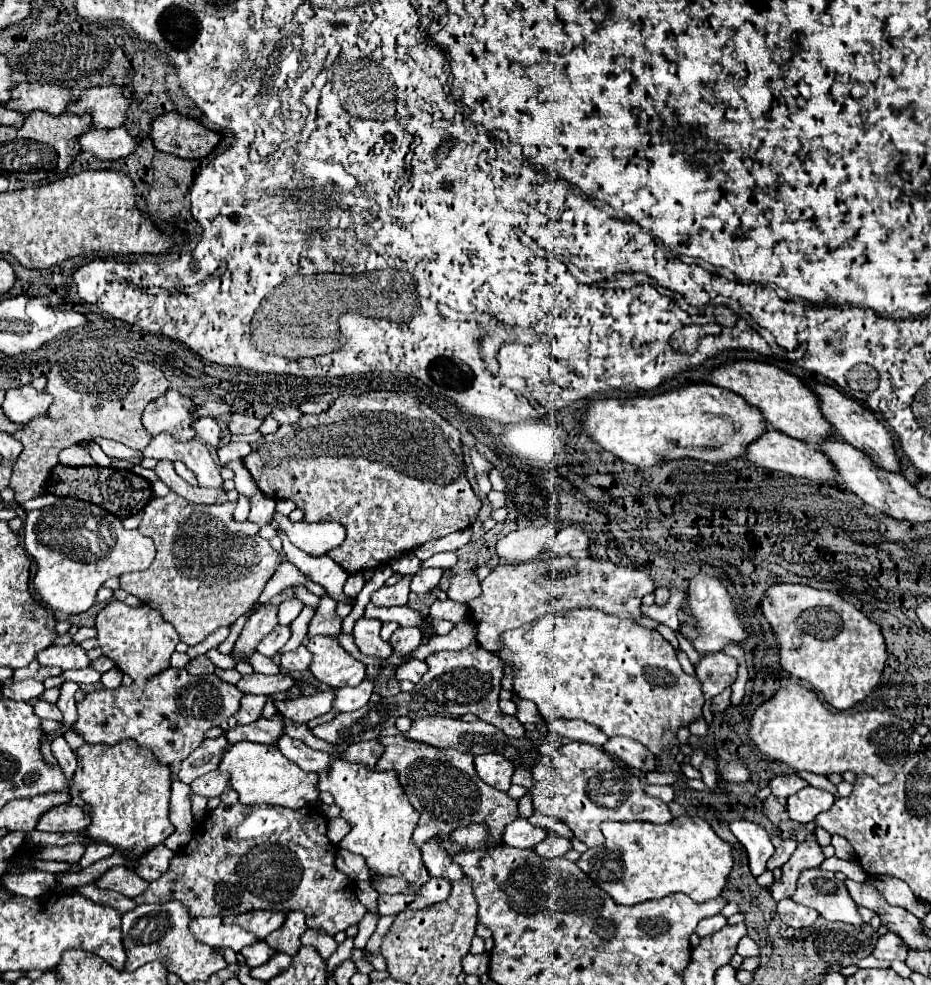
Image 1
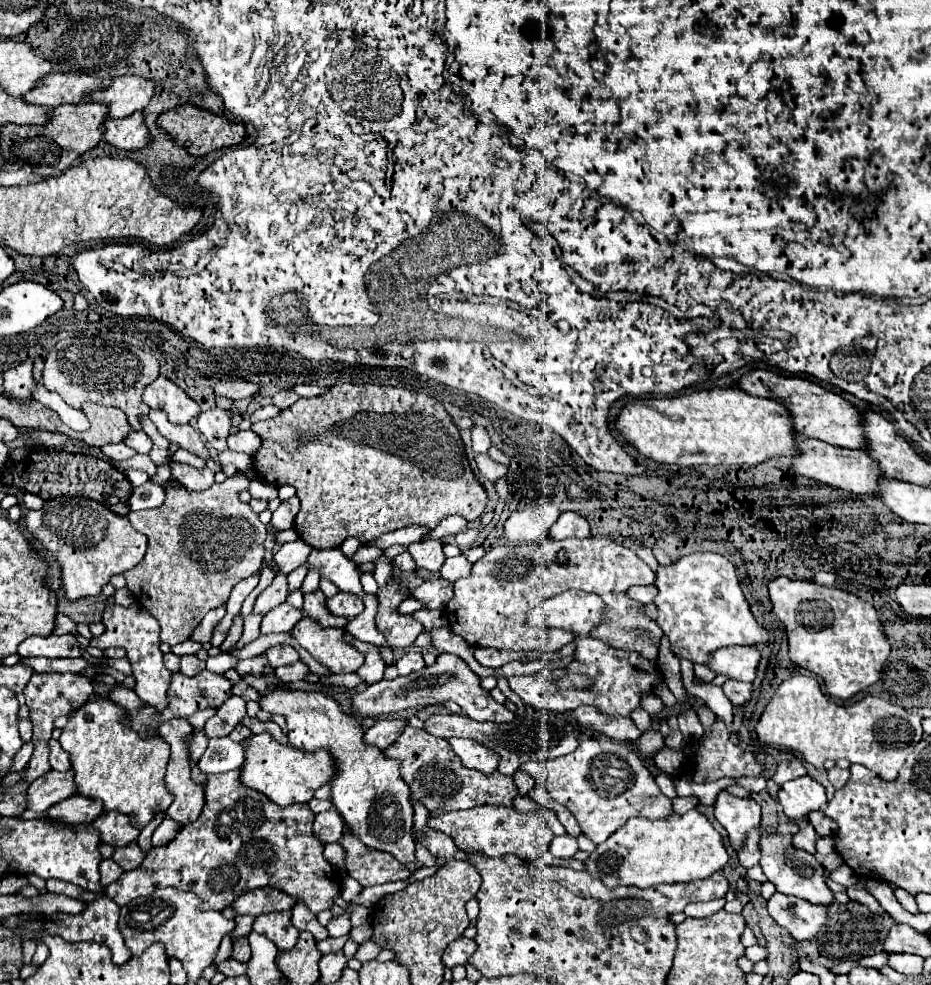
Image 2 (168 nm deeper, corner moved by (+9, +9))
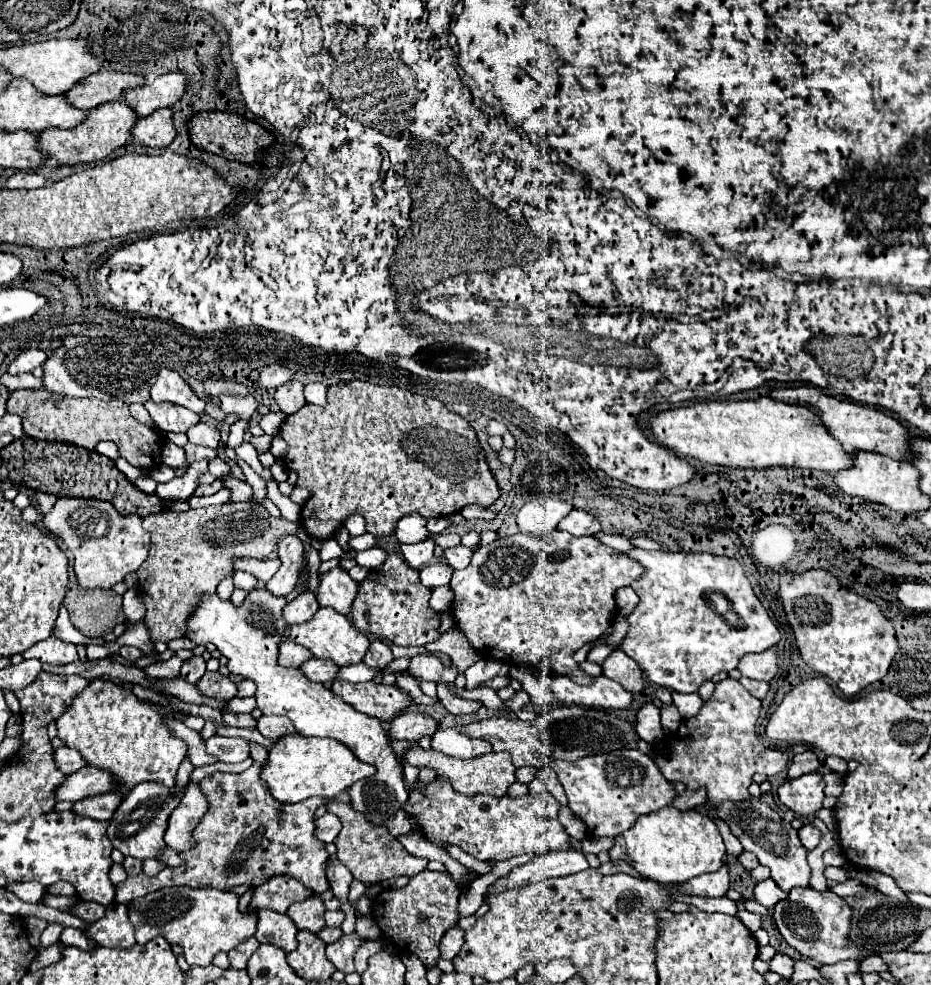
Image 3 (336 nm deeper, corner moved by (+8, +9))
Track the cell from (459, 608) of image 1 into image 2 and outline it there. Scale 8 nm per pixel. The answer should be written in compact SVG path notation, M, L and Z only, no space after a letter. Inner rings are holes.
M428 577L412 591L412 597L424 601L428 609L444 609L452 597L452 583L440 577Z

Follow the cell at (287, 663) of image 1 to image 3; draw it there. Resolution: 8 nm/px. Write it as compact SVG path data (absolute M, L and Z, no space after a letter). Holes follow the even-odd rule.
M281 641L279 643L279 663L283 667L299 667L307 659L311 659L311 653L305 647L301 647L293 641Z

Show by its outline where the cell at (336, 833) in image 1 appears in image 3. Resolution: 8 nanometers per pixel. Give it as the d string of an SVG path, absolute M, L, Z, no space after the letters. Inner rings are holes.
M325 813L319 819L315 819L315 835L317 839L321 839L323 843L333 843L333 839L339 835L341 831L341 823L339 817L333 813Z

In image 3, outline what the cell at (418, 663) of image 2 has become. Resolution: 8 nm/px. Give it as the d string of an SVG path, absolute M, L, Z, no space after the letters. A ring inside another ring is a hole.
M435 655L411 657L407 671L419 681L439 681L439 679L443 679L447 683L453 683L455 677L457 677L457 669L455 667L451 667L451 669L443 667L443 663Z

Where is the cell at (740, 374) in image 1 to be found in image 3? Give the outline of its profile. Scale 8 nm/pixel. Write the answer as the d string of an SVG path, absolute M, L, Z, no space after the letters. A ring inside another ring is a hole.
M799 385L799 387L777 387L771 389L769 393L771 399L775 401L783 401L783 403L791 403L791 405L803 405L813 409L813 413L823 421L825 429L837 439L841 441L841 445L847 451L871 451L871 453L879 453L879 455L887 455L891 459L907 459L909 455L909 437L911 433L893 417L867 407L867 405L859 405L853 401L845 401L845 399L835 399L831 395L825 395L821 389L813 387L813 385Z

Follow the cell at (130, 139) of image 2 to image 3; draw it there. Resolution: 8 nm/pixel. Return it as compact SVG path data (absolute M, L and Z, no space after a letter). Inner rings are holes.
M157 109L149 117L139 119L131 129L131 141L143 147L167 147L177 135L171 123L171 109Z

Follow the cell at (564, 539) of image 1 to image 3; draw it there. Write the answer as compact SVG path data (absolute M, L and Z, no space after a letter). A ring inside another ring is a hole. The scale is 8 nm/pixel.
M573 509L565 519L561 519L559 531L569 531L571 535L595 535L601 531L601 525L599 521L591 515L591 513L585 513L585 511L579 511L579 509Z

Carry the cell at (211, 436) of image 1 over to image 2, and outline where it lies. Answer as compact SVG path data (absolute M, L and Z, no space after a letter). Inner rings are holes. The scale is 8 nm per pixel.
M212 407L210 411L204 411L198 415L198 429L208 441L210 447L214 447L218 453L226 451L226 439L232 429L232 411Z

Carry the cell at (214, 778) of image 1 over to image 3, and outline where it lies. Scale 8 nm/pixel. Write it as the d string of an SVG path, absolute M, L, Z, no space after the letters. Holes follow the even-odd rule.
M213 735L207 741L207 753L221 763L239 763L249 757L249 743L245 739Z

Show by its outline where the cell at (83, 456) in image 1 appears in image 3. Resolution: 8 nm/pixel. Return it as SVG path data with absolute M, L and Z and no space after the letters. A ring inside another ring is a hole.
M225 503L225 505L209 505L201 509L189 509L183 513L163 511L151 513L143 517L143 529L151 533L151 547L147 561L137 571L141 599L147 607L145 623L151 629L153 641L169 643L173 639L185 637L185 627L197 605L201 603L203 595L215 593L221 579L235 573L235 559L251 557L251 559L267 559L269 553L275 549L275 543L285 535L296 534L298 522L285 521L283 517L275 519L269 515L265 507L255 507L253 503Z

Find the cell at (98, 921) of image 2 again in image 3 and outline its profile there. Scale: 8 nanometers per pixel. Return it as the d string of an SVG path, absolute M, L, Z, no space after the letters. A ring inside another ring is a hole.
M119 903L109 905L105 915L87 927L85 935L101 947L131 949L131 945L135 945L135 929L129 923L127 907Z

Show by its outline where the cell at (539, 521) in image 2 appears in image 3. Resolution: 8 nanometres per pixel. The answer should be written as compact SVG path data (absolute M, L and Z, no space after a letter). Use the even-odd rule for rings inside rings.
M541 495L535 501L529 501L523 505L523 509L517 513L517 525L521 533L527 535L545 535L551 533L557 523L569 515L573 507L553 495Z

